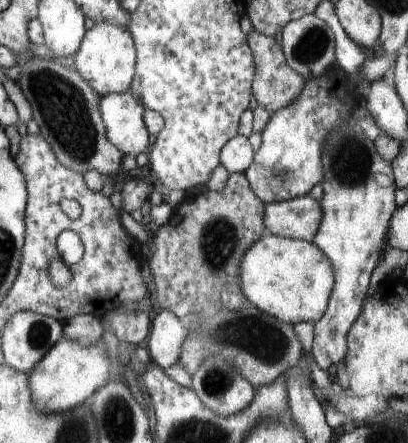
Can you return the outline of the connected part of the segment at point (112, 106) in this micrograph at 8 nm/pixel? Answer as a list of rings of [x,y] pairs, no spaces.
[[[130,91],[109,94],[100,99],[100,114],[109,143],[117,146],[122,154],[149,153],[151,141],[145,125],[146,107]]]

